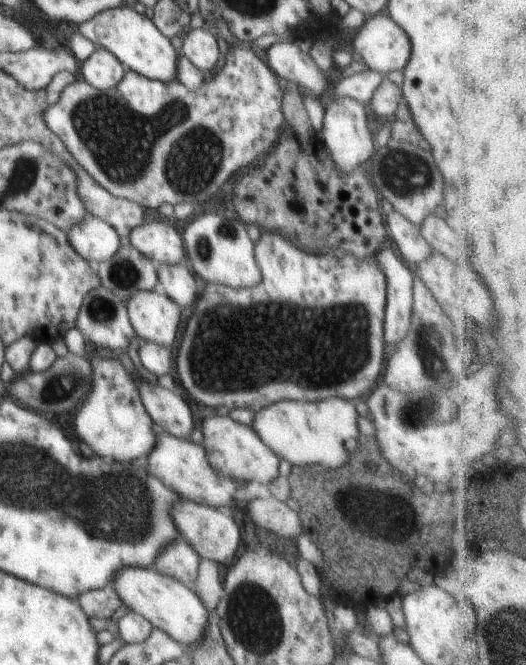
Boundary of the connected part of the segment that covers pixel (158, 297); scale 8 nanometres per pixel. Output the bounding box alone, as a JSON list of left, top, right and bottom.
[126,290,182,348]

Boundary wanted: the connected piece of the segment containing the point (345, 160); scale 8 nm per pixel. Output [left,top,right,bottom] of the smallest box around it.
[314,96,375,174]

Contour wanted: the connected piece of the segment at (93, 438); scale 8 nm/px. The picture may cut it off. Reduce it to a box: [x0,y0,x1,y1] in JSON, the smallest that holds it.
[76,352,156,462]

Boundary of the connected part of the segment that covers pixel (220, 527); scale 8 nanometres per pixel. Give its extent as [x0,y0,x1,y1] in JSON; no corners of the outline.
[170,499,240,563]

